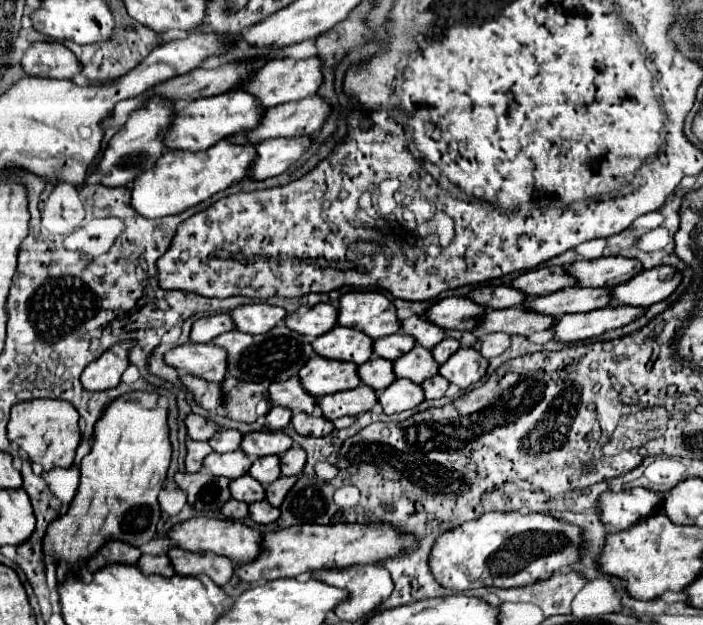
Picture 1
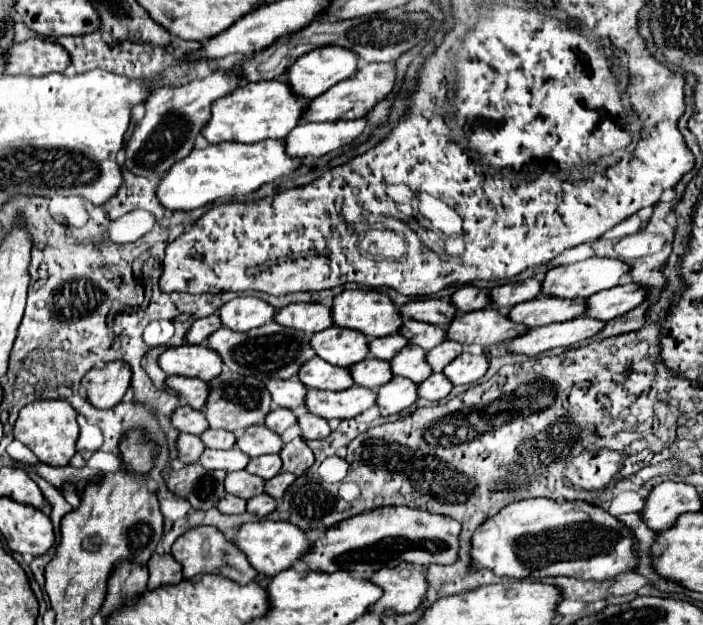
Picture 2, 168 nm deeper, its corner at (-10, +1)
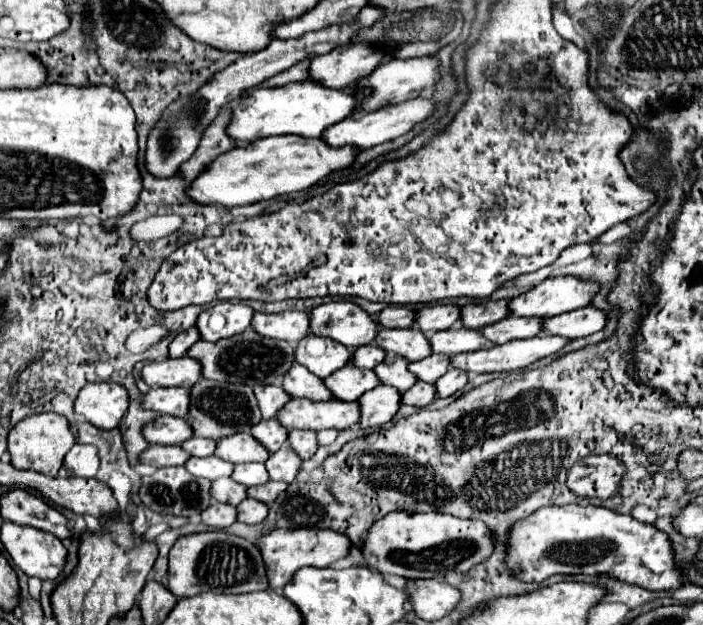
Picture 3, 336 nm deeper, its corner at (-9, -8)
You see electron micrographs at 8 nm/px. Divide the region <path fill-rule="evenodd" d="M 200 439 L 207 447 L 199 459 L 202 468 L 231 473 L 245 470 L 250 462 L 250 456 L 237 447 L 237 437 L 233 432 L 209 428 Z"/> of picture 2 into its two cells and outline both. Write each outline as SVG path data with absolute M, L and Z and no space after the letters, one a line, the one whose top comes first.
M209 428L200 435L200 439L207 448L214 450L230 450L237 446L237 437L233 432L225 429Z
M237 446L230 450L214 450L207 448L199 459L202 468L221 470L227 473L245 470L250 456L243 453Z

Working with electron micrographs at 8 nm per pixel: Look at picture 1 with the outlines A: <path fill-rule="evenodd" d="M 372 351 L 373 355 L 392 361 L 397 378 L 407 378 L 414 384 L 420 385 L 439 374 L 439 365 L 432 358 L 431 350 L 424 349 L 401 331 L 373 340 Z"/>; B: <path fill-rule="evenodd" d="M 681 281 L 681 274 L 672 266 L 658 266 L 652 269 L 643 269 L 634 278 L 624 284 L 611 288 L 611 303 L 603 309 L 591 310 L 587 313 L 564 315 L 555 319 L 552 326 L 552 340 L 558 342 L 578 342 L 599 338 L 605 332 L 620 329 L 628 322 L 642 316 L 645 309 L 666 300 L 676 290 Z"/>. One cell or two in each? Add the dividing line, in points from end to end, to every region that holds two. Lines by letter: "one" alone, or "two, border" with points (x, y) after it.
A: two, border (416, 343), (406, 353), (402, 353), (392, 361)
B: two, border (609, 305), (631, 305), (644, 309)

